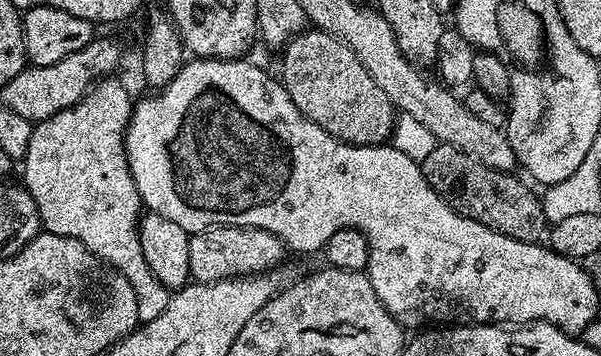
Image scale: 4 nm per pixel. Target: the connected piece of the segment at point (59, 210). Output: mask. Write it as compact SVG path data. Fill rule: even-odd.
M110 76L94 82L93 87L71 108L55 112L47 120L36 123L31 132L31 144L23 159L25 179L23 185L39 208L42 227L50 234L67 236L79 240L102 262L108 262L114 270L127 276L127 284L135 288L135 305L138 323L155 320L167 308L171 292L159 280L143 256L139 244L139 226L143 217L143 203L139 188L131 176L131 168L125 151L125 133L133 115L134 99L129 99L129 90L117 79Z

